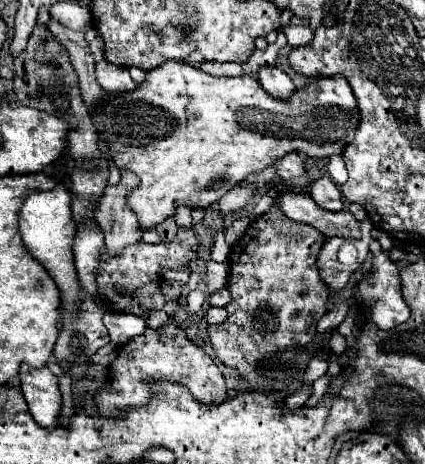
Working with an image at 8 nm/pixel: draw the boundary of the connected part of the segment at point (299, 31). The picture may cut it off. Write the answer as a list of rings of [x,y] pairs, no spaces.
[[[287,25],[287,27],[283,27],[283,33],[287,35],[287,41],[289,41],[289,45],[307,45],[311,39],[313,39],[313,33],[311,33],[311,29],[307,29],[307,27],[299,27],[299,25]]]

